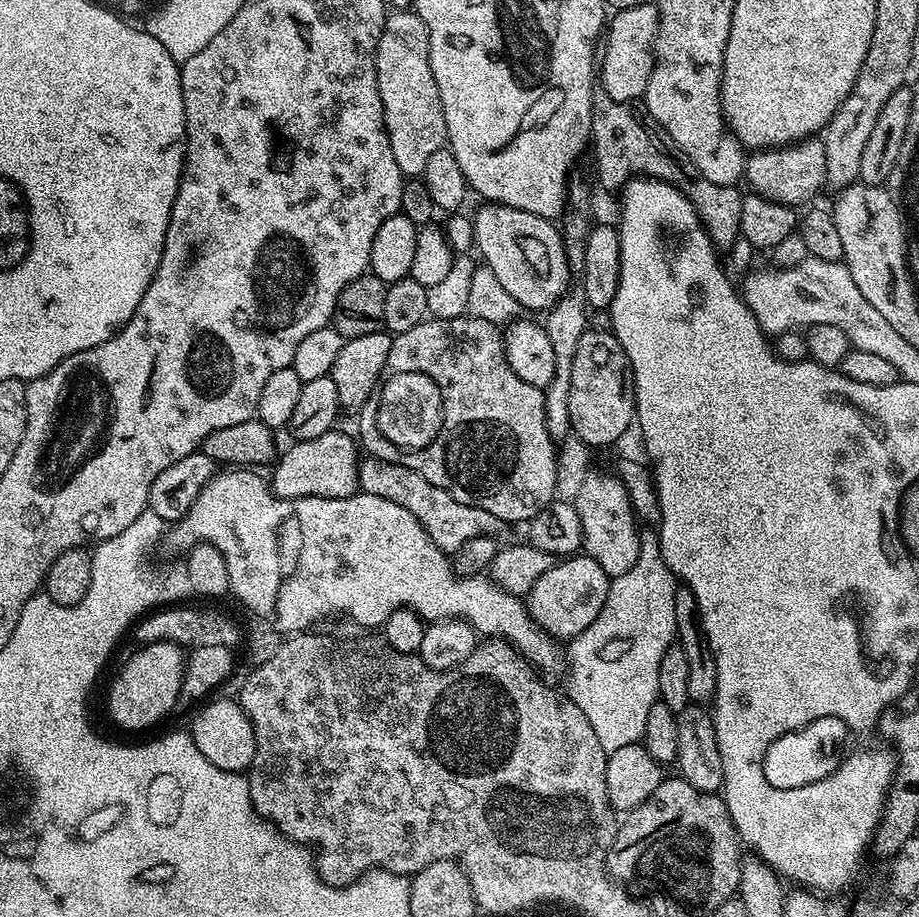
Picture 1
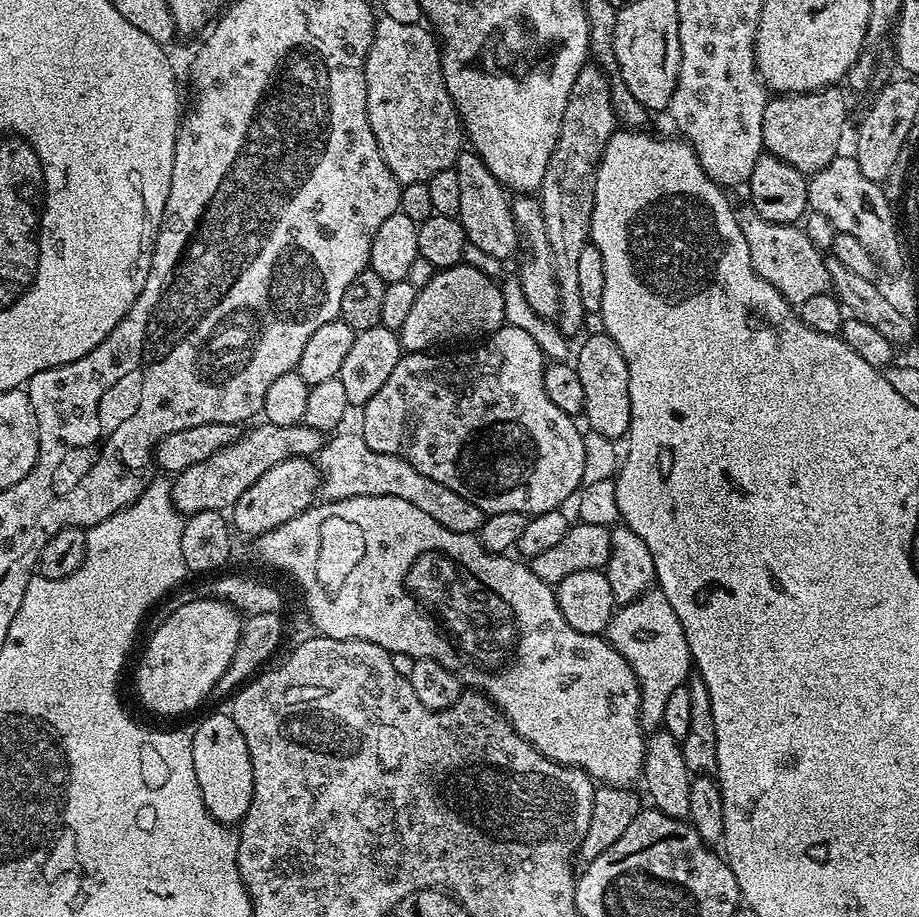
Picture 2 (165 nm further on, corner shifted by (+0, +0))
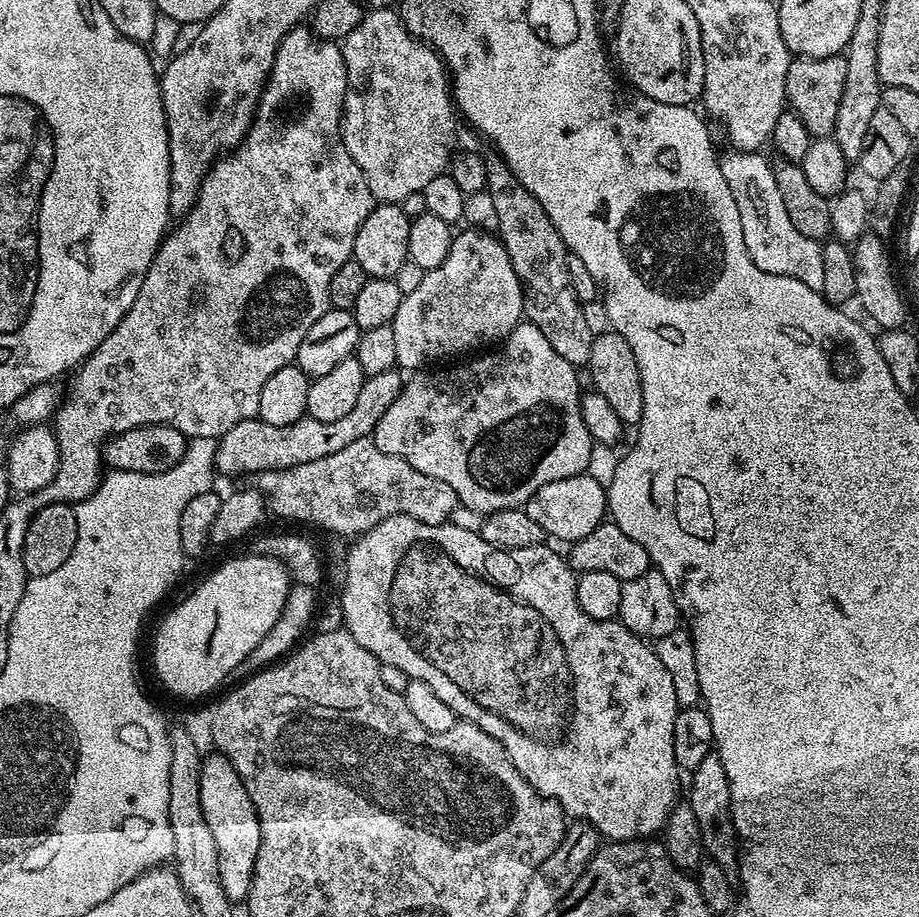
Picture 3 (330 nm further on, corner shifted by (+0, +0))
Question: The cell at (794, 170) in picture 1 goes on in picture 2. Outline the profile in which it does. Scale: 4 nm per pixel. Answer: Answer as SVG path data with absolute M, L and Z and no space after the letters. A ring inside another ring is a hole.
M840 86L820 88L817 92L794 92L776 94L769 99L766 114L762 116L762 138L767 155L777 156L799 172L811 174L822 170L841 151L840 143L844 140L844 123L848 120L848 104L844 101L845 89Z

